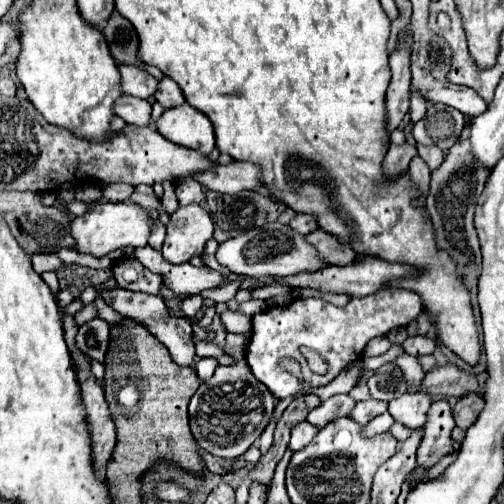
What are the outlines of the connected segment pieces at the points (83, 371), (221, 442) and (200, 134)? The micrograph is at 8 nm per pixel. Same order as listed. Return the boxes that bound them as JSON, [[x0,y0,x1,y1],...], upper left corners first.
[[62,316,116,472],[190,360,274,458],[156,104,214,154]]

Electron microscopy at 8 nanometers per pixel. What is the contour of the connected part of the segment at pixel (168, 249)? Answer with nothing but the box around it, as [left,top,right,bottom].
[162,204,214,264]

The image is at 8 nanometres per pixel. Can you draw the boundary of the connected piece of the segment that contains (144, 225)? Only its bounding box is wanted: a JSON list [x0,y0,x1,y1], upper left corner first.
[72,202,156,258]

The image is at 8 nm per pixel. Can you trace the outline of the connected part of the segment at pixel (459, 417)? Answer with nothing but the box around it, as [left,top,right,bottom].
[452,394,484,430]

